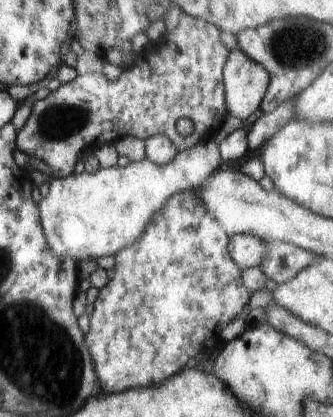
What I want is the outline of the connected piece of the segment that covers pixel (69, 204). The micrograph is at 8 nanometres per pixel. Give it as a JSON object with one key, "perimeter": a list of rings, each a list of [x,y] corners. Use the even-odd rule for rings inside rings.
{"perimeter":[[[214,134],[191,149],[177,151],[172,162],[164,166],[146,158],[124,167],[99,168],[95,173],[85,170],[82,174],[49,180],[48,194],[37,204],[48,250],[56,258],[68,257],[79,262],[80,258],[113,257],[140,242],[140,236],[152,224],[152,216],[170,198],[197,189],[218,170],[222,158]]]}

